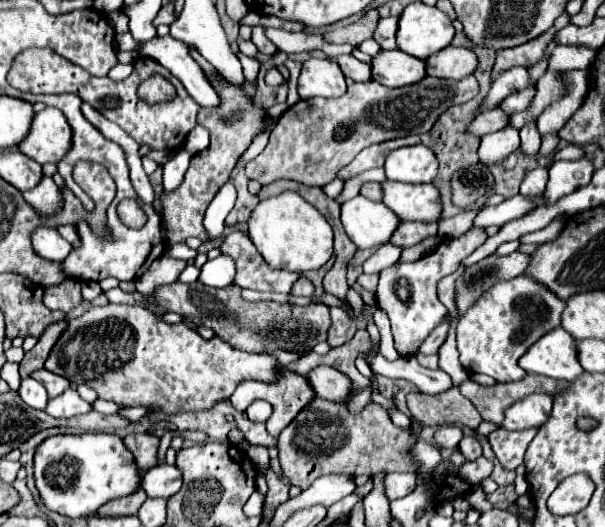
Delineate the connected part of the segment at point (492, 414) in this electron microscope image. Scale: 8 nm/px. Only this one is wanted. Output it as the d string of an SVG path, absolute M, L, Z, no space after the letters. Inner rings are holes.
M527 375L521 381L513 381L513 383L495 383L493 387L483 387L471 379L463 381L459 385L459 391L463 397L467 397L475 409L481 413L481 417L485 421L491 421L495 425L501 425L503 421L503 411L513 405L515 401L527 397L529 393L549 393L549 395L557 395L561 391L565 391L569 387L567 381L557 381L551 377L543 377L543 375Z

